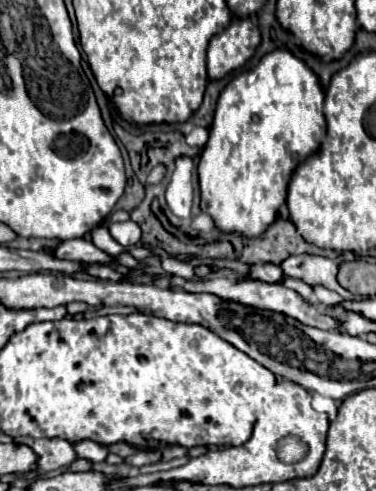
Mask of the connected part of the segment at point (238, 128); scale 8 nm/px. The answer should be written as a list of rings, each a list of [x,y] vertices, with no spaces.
[[[275,49],[261,57],[261,61],[247,71],[241,71],[221,91],[215,119],[209,131],[209,141],[201,151],[201,161],[196,167],[201,185],[201,211],[211,215],[221,231],[243,231],[247,237],[261,235],[275,219],[279,207],[285,203],[287,183],[291,171],[319,149],[325,135],[323,115],[325,93],[319,77],[307,63],[287,49]]]

